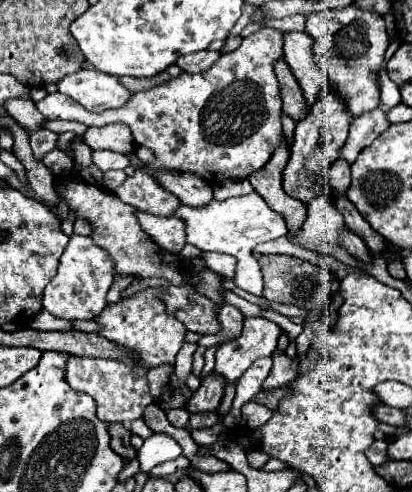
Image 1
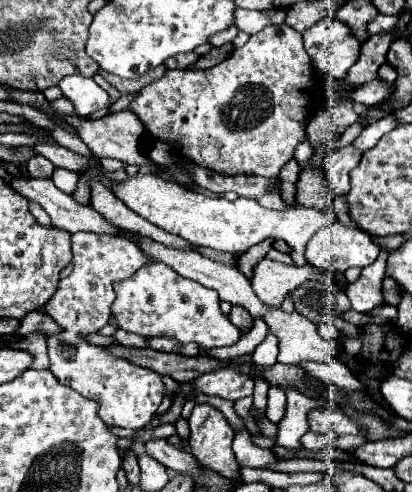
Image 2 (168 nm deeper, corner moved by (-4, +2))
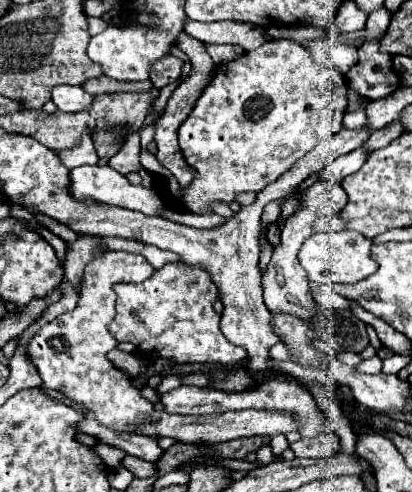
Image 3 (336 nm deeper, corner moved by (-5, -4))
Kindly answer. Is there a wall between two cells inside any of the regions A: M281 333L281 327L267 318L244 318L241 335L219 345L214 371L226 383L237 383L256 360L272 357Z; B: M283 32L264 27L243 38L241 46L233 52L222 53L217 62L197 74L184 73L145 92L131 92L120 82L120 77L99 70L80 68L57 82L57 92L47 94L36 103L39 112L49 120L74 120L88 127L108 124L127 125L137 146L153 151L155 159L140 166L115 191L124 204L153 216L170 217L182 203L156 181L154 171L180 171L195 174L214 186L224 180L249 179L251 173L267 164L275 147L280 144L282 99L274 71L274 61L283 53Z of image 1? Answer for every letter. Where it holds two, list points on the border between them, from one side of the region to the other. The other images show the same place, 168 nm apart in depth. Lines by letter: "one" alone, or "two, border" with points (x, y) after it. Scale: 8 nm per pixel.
A: one
B: two, border (58, 91), (68, 95), (88, 111), (96, 112), (122, 106), (133, 92)

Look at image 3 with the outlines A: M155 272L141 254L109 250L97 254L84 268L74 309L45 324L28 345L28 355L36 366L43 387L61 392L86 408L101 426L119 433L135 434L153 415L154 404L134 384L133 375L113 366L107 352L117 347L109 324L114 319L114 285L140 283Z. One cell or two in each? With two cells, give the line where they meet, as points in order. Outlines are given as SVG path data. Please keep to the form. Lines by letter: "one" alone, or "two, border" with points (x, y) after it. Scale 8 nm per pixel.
A: one

